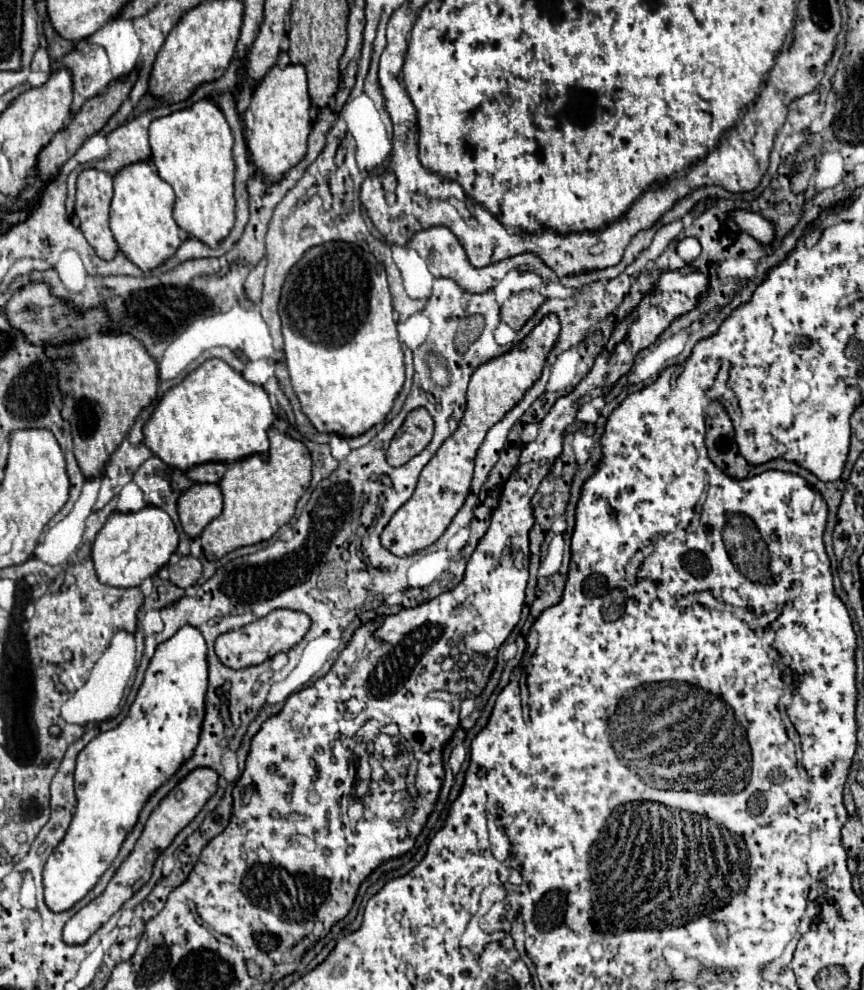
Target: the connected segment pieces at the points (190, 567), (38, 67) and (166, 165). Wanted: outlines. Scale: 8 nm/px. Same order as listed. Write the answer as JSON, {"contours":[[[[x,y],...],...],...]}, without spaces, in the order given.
{"contours":[[[[182,556],[178,564],[168,566],[168,580],[180,588],[190,588],[198,580],[198,560],[194,556]]],[[[38,48],[36,50],[30,68],[32,68],[32,72],[50,72],[50,60],[48,60],[46,48]]],[[[202,98],[150,124],[152,162],[176,194],[174,220],[188,236],[204,240],[210,248],[218,246],[234,226],[232,144],[230,126],[210,98]]]]}

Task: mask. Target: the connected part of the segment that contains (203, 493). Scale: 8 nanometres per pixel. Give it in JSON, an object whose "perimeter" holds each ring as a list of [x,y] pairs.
{"perimeter":[[[194,484],[180,494],[178,516],[184,532],[198,538],[200,532],[222,512],[222,492],[218,484]]]}

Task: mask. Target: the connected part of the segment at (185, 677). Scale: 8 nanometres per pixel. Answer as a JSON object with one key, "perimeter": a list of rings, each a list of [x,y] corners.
{"perimeter":[[[184,626],[156,648],[126,718],[80,750],[74,772],[76,812],[64,840],[44,866],[44,902],[52,912],[72,908],[96,886],[146,800],[192,756],[204,720],[206,688],[206,642],[200,630]]]}

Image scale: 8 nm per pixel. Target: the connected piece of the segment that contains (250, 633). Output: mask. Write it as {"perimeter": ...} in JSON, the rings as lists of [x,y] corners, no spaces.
{"perimeter":[[[272,610],[270,614],[266,614],[264,618],[258,618],[252,624],[246,624],[238,630],[232,632],[224,632],[216,638],[214,650],[216,656],[220,658],[220,662],[228,668],[248,668],[254,664],[262,664],[264,660],[280,654],[280,652],[288,652],[294,644],[298,644],[306,632],[310,628],[310,618],[304,612],[298,610]]]}

